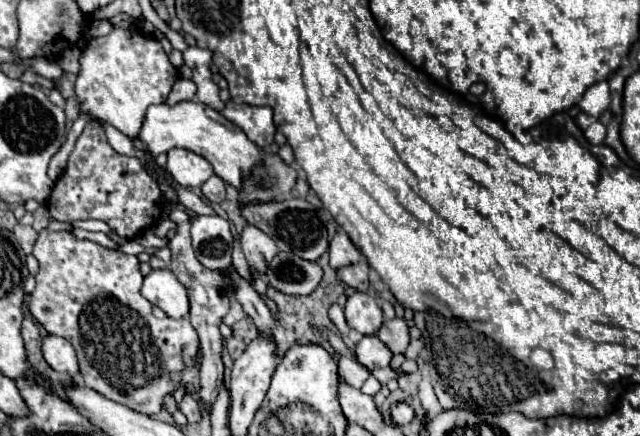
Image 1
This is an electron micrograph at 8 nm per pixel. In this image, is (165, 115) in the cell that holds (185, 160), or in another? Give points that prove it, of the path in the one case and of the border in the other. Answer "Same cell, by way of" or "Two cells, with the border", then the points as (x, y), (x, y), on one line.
Two cells, with the border (167, 154), (170, 149), (176, 147), (188, 149), (188, 151), (204, 157), (214, 168), (215, 174)

